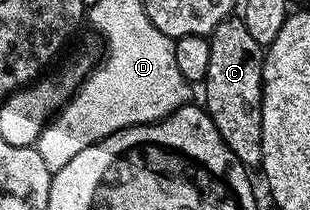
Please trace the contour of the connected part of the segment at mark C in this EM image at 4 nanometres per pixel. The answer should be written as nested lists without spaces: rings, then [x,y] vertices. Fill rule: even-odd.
[[[239,16],[228,17],[208,37],[210,67],[206,70],[203,108],[207,109],[218,135],[245,167],[262,162],[262,99],[264,98],[265,50],[246,31]]]

